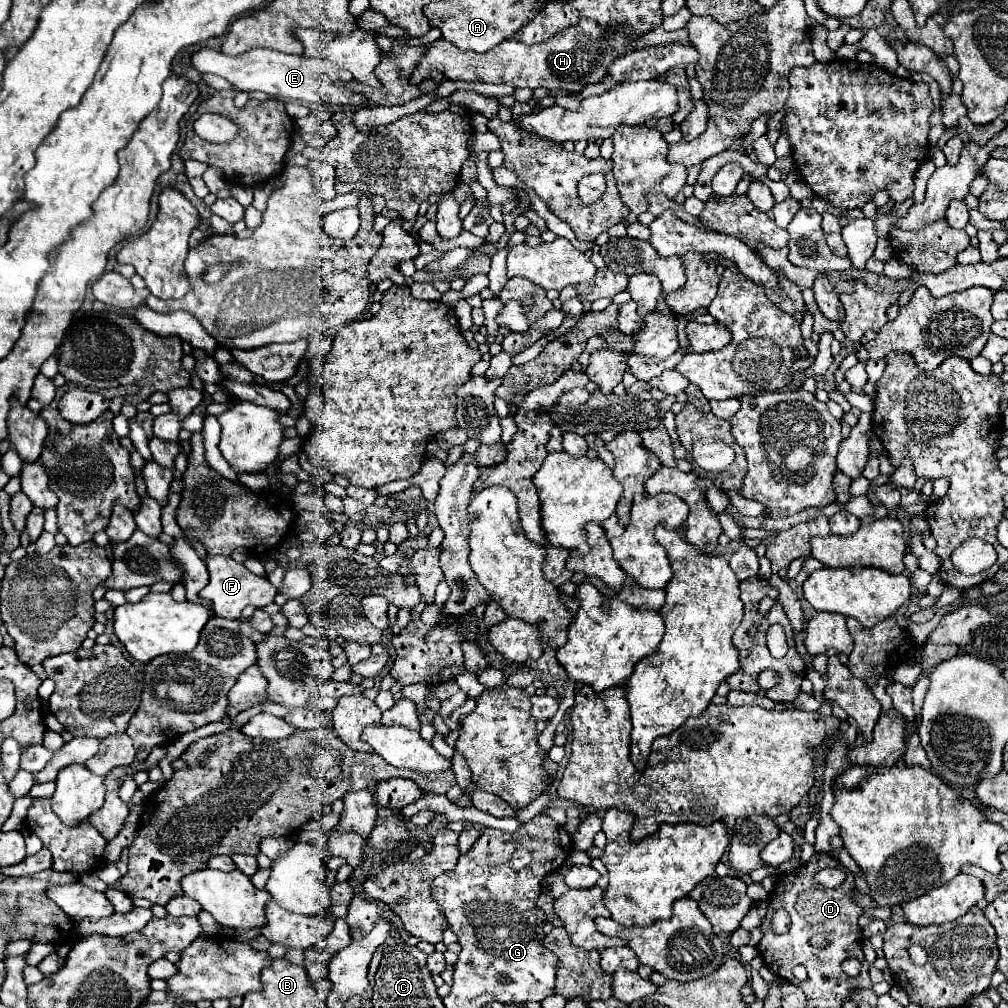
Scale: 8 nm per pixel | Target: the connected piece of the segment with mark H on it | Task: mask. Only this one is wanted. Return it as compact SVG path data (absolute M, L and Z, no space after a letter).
M581 19L577 25L557 33L555 37L537 43L537 45L525 45L517 39L509 39L499 43L495 49L487 53L473 53L457 49L453 43L439 39L429 49L427 55L423 55L421 63L411 75L411 83L425 81L433 71L441 71L447 79L453 81L481 81L481 83L505 83L511 87L545 87L545 89L559 89L567 93L577 93L585 85L599 83L607 73L609 65L623 57L627 51L637 49L637 43L641 37L629 37L631 33L625 31L625 27L601 27L593 19Z

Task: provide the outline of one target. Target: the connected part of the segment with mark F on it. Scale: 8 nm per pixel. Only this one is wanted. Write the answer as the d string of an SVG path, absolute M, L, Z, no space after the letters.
M207 557L207 569L209 569L209 585L201 591L203 599L213 601L213 611L217 617L227 617L227 619L239 619L243 607L253 605L253 607L265 607L269 603L273 603L277 589L269 583L269 579L265 577L257 577L253 575L245 565L235 563L231 557Z

